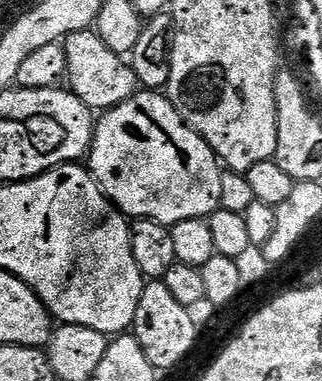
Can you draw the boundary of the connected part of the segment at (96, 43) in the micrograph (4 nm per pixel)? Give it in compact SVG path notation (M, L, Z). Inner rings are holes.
M88 27L75 30L65 36L65 76L68 87L88 108L104 110L126 100L138 91L139 81L132 67L123 61L122 53L111 50L107 42L95 30Z

